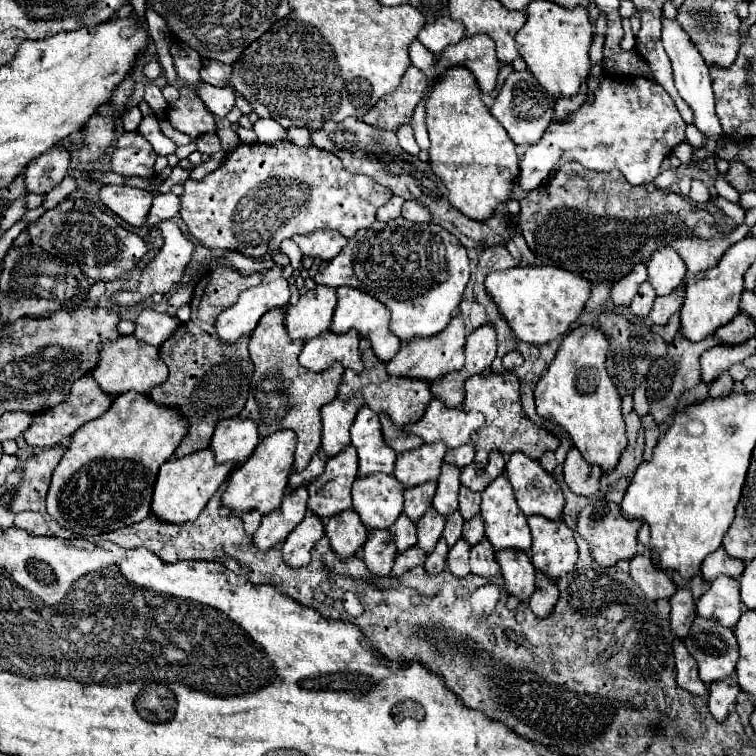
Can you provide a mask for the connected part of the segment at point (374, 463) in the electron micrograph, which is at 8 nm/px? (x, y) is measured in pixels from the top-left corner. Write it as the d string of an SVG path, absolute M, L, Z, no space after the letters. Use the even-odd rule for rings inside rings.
M368 406L356 414L356 420L350 428L352 446L358 450L358 476L370 476L374 472L392 474L396 452L384 442L378 414L372 414Z

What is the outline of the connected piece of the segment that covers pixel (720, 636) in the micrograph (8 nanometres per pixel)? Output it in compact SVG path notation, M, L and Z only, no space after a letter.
M698 616L692 622L684 644L698 662L700 680L704 684L712 684L734 674L738 652L736 638L730 628L724 628L714 620L704 620Z

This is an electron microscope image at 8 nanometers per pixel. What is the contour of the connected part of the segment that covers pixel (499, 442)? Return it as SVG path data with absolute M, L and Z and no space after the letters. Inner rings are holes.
M510 372L504 374L486 374L486 376L472 376L468 378L466 386L464 386L464 402L462 408L464 410L478 410L486 416L484 426L472 436L472 446L476 450L476 462L486 464L488 462L488 454L492 450L498 450L502 454L514 454L514 452L524 452L530 458L538 460L544 452L548 450L556 450L560 440L550 434L544 428L538 428L536 424L532 424L526 414L522 412L520 406L520 396L518 396L518 378Z

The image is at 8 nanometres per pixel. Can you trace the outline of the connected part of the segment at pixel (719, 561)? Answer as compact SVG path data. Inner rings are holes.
M724 548L712 552L704 562L702 562L702 578L712 582L718 576L728 576L728 578L740 578L744 572L744 562L742 560L732 560L724 552Z

